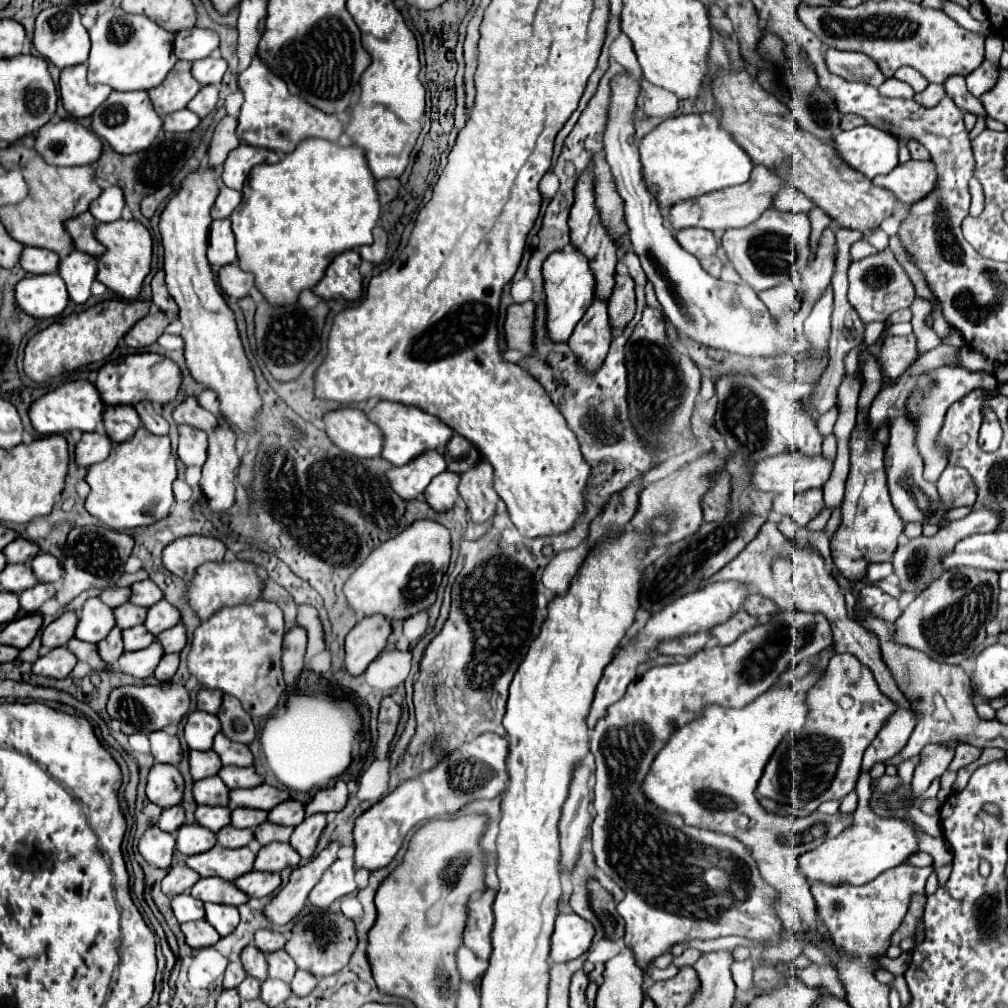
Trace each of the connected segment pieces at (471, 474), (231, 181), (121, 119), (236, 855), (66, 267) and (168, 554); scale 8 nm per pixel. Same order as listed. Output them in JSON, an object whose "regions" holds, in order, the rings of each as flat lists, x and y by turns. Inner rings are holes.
{"regions":[[[479,462,475,468,461,474,459,494,467,504,469,518,475,524,487,522,495,516,495,508,499,502,497,492,493,490,493,468,487,462]],[[241,142,235,150,229,152,229,156,223,164,223,182,225,182,225,186,229,186,233,190,241,190,253,166,263,164,263,162,273,164,277,160,279,160,277,152]],[[111,92,111,96,97,108,93,118,93,130,105,138,119,154,135,154,147,150,163,128,161,116,153,110,147,92]],[[217,844,203,854,189,856,187,866,193,868,203,878,219,876,223,880,233,882,235,878,253,870,253,860,255,860,255,854,249,848,227,850]],[[73,250,61,260,59,276,65,280,71,300,83,304,91,296,91,284,97,276,97,258]],[[183,536,163,548,163,566,171,574,189,582,195,568,199,568,201,564,223,562,225,550,225,544,217,538]]]}

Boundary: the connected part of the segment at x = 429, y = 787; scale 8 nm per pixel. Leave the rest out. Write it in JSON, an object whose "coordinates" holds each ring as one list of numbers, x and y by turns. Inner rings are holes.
{"coordinates":[[481,734,447,754,435,768,403,780,391,794,373,804,355,822,355,866,367,870,385,868,411,828,421,822,449,816,473,800,491,800,507,788,507,740,499,734]]}

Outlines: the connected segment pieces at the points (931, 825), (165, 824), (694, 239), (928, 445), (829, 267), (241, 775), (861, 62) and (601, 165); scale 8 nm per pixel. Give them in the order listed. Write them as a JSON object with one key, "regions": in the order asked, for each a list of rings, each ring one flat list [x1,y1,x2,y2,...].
{"regions":[[[916,803,911,805,907,811,909,812,910,818,929,835,935,838,944,838,939,815,929,816,923,813]],[[171,806,165,808,157,820,157,828,161,828,163,832,175,832,181,824,185,822,185,814,181,806]],[[685,228,681,232,677,232,677,242,691,252,693,256,699,258,701,266,707,268,707,272,711,276,721,276,721,268,723,268,723,260,717,252,717,240,713,238,713,232,703,230,703,228]],[[937,368,937,370,931,370,931,372,925,372,917,378,917,384,913,388,913,394,911,394,911,400,907,400,907,406,909,406,909,412,919,420,919,426,917,426,917,446,919,446,919,452,925,460,925,480,927,482,937,482,941,472,945,470,947,466,947,456,943,452,939,452,935,448,935,436,943,424,943,416,947,412,947,408,957,402,959,398,967,396,971,390,975,388,991,388,995,384,995,378,991,376,985,376,983,372,969,372,965,368]],[[827,228,821,236,821,244,819,244,813,264,801,272,799,296,801,296,803,306,813,304,821,296,823,288,827,288,831,282,831,274,835,266,833,264,833,244,835,244,835,236,831,228]],[[223,766,219,770,219,778,233,790,233,788,253,788,261,784,261,776,255,774,255,768,239,768,239,766]],[[827,48,825,64,833,74,845,80,857,80,871,86,881,86,885,80,877,64,859,52,843,52,835,48]],[[595,158,593,164,595,164,595,200,603,216,603,224,609,228,611,236,615,236,619,246,627,246,629,242,625,240,627,224,623,220,623,200,615,192,615,182,609,172,609,166,601,158]]]}

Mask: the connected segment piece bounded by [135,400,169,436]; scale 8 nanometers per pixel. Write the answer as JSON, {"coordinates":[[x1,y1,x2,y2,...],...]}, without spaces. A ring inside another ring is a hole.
{"coordinates":[[141,402,135,406,135,410,139,412,139,418,143,422,143,426,151,432,151,434,167,434,169,432,169,424,165,422,165,418,161,414,157,414,157,410,153,408,151,402]]}

